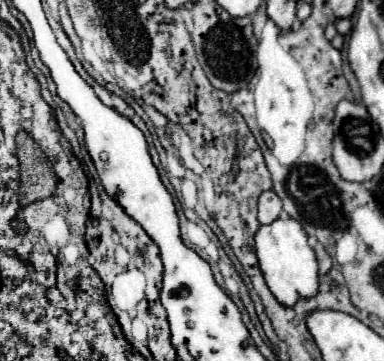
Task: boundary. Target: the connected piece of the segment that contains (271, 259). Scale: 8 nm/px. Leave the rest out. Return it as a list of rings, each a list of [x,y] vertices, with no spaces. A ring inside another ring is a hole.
[[[276,219],[270,225],[260,225],[254,239],[266,285],[284,307],[294,307],[298,299],[312,299],[318,295],[318,261],[314,251],[308,247],[308,237],[302,225],[296,219]]]

